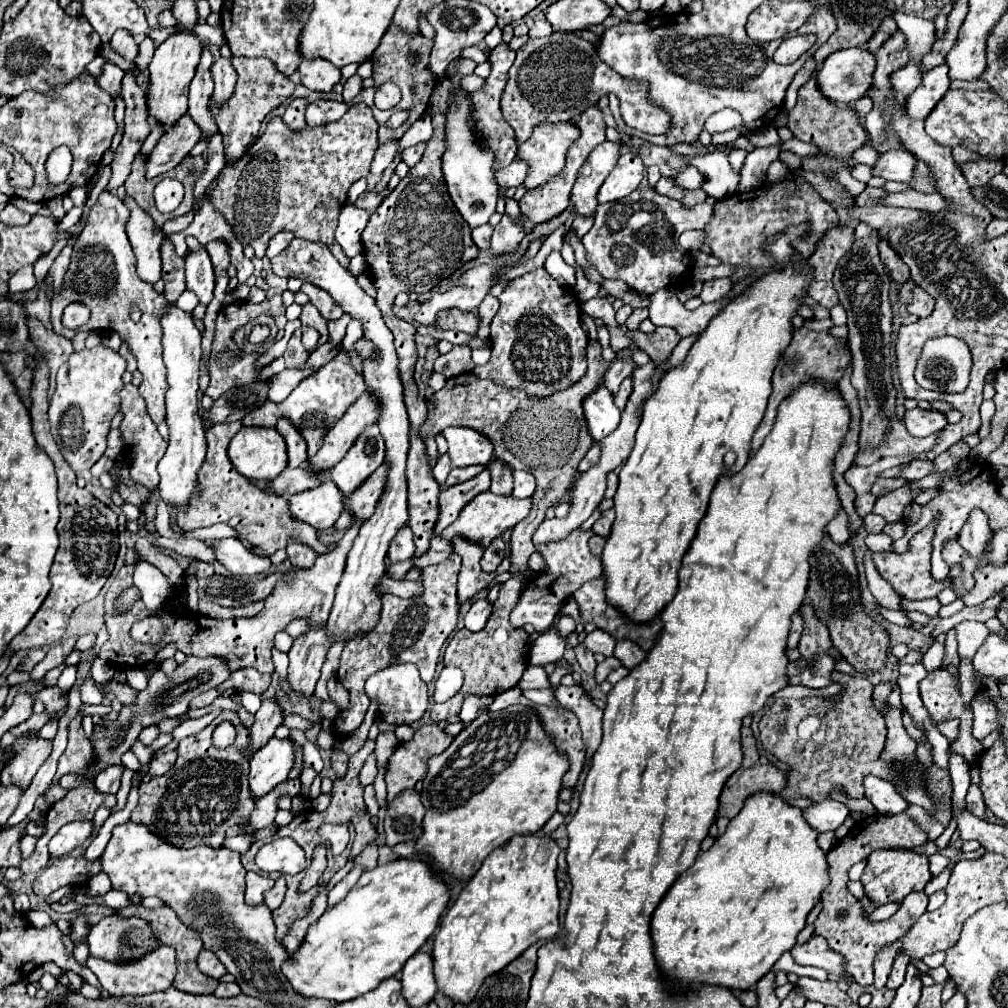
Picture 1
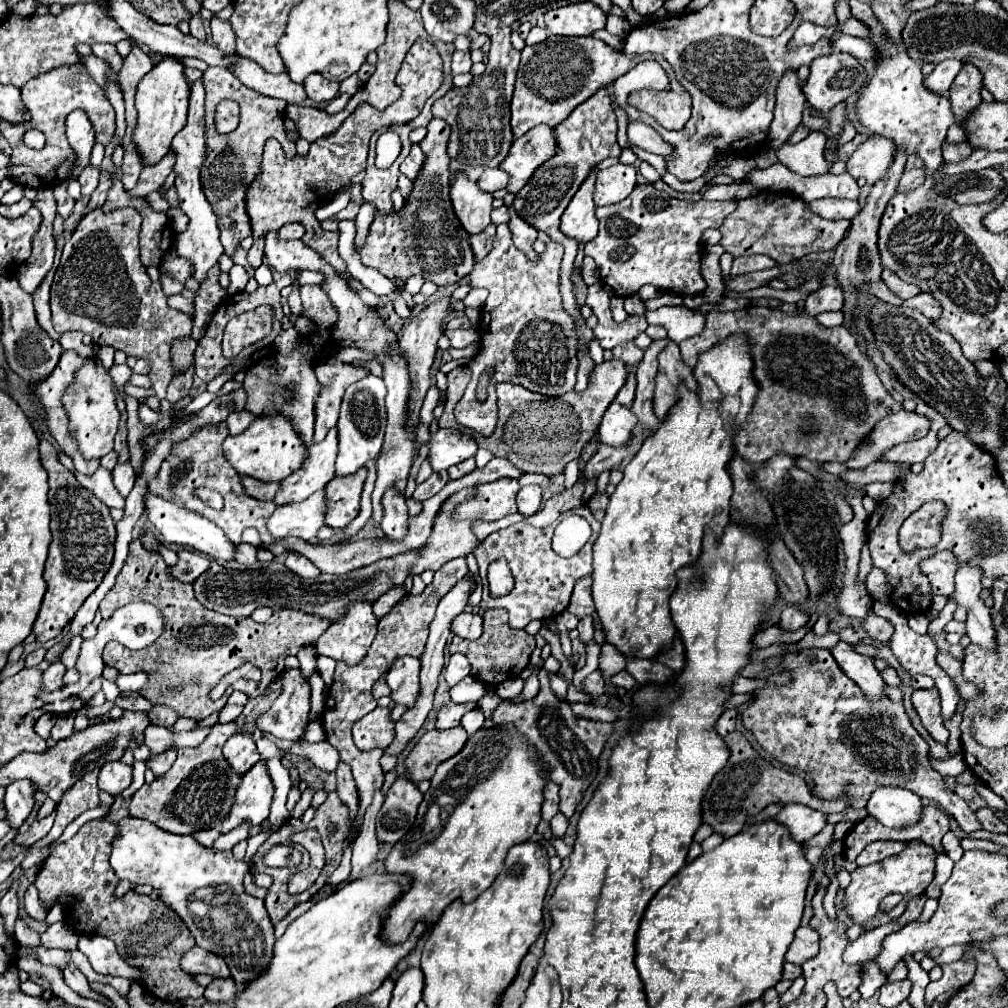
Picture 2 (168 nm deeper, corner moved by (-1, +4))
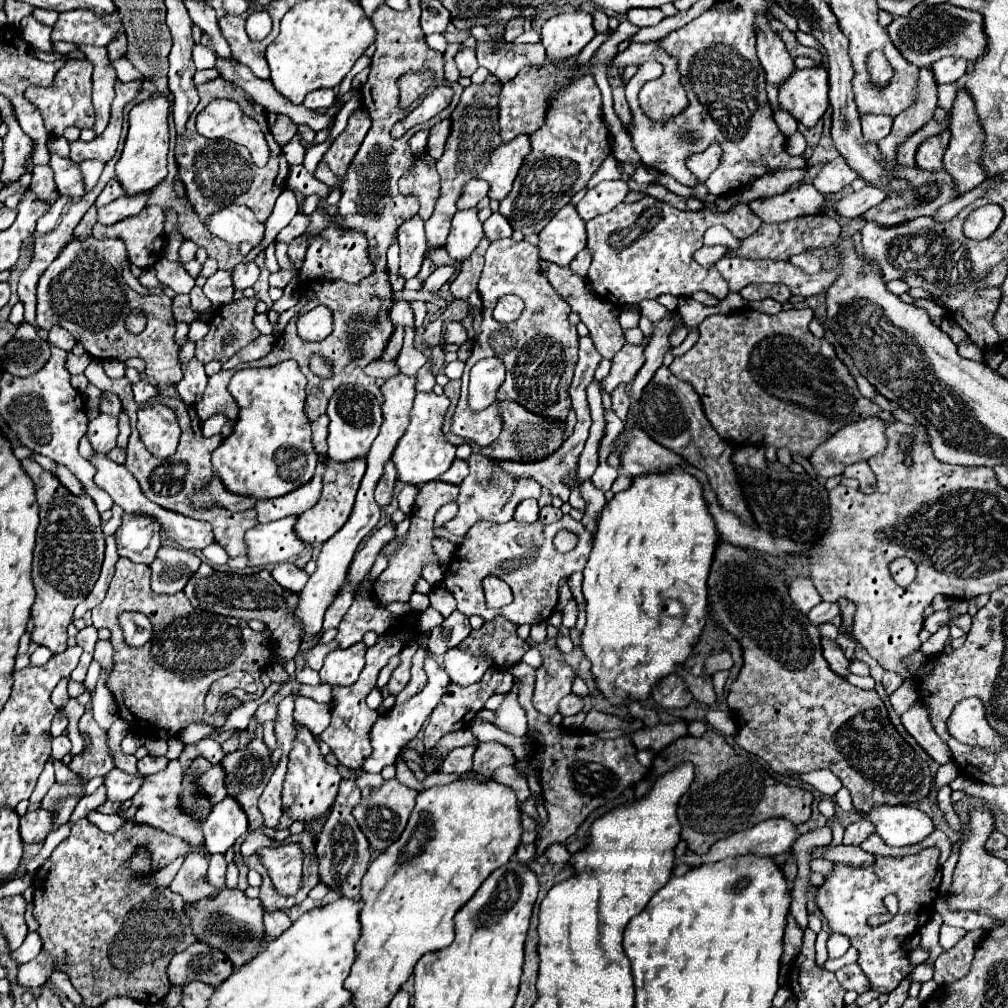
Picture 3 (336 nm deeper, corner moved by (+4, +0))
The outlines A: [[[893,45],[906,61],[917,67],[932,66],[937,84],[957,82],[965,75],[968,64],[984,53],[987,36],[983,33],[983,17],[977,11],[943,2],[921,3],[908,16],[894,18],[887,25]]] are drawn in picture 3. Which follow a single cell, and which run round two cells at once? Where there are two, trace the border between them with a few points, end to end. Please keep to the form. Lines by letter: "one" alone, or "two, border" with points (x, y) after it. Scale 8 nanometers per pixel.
A: two, border (968, 63), (961, 56), (947, 55), (942, 56), (932, 66)

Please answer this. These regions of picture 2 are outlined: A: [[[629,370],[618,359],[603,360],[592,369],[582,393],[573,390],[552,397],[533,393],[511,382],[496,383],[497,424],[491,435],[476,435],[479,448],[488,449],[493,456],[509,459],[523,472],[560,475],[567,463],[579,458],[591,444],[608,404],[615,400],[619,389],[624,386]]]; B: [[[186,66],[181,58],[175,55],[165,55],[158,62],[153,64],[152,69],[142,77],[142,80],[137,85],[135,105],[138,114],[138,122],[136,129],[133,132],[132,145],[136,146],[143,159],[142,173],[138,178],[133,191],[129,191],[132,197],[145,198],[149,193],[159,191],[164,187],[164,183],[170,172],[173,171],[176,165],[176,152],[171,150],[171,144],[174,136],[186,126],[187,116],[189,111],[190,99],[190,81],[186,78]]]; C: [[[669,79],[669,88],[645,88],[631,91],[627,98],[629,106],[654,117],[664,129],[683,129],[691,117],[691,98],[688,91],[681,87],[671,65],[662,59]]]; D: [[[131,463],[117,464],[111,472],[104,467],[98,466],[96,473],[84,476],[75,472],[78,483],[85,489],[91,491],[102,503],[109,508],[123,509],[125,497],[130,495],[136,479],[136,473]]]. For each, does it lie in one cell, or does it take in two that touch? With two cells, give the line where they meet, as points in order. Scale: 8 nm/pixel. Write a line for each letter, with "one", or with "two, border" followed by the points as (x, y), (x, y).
A: one
B: two, border (171, 150), (168, 150), (155, 162), (147, 163), (143, 166)
C: one
D: two, border (111, 472), (113, 485), (124, 498)

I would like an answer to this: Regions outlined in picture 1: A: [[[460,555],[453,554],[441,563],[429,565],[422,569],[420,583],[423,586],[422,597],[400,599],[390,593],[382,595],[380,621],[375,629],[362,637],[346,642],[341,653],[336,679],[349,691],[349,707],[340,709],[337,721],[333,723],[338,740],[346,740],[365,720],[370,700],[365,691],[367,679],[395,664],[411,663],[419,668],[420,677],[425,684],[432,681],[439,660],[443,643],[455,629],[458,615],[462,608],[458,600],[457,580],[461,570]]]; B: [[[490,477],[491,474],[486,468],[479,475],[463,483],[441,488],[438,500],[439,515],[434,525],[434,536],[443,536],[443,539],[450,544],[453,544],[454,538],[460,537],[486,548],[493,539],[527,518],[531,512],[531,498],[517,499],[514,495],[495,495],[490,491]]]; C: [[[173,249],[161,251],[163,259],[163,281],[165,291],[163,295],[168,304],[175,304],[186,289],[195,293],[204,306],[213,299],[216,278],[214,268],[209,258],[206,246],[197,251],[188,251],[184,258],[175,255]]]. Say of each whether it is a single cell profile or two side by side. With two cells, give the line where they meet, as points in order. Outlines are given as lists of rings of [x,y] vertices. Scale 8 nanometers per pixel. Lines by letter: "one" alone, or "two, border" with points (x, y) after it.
A: one
B: two, border (489, 490), (477, 494), (458, 513), (454, 521), (441, 533), (442, 535)
C: two, border (184, 258), (183, 269), (186, 288)

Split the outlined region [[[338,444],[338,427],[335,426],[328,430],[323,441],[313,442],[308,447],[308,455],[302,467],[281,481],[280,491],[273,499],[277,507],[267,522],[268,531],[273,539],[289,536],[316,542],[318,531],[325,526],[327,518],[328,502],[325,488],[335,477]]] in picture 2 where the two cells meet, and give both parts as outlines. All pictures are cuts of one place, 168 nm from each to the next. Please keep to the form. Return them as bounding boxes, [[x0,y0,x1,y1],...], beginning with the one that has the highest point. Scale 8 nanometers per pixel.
[[276,427,338,506],[267,490,328,542]]

